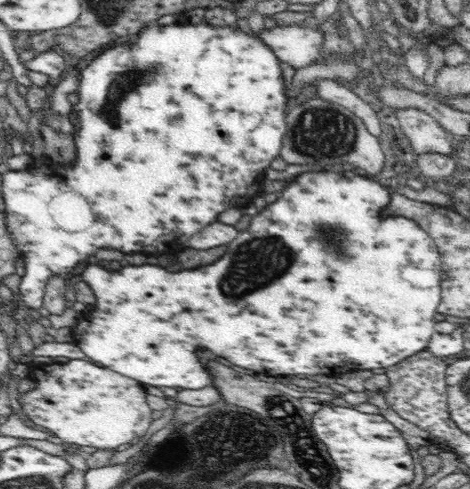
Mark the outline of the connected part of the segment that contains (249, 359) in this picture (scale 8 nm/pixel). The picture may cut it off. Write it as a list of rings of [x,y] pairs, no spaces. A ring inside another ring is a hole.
[[[306,172],[292,180],[292,184],[282,192],[282,196],[270,204],[264,212],[252,217],[247,229],[240,231],[242,238],[234,238],[226,252],[218,262],[211,263],[196,270],[184,272],[168,272],[156,262],[152,264],[136,264],[124,266],[120,270],[106,270],[102,266],[86,266],[82,272],[82,280],[90,286],[96,296],[90,306],[90,313],[78,315],[73,326],[72,340],[92,362],[102,364],[122,376],[134,378],[142,384],[152,386],[170,386],[170,388],[194,389],[210,386],[211,374],[202,362],[196,358],[196,348],[206,348],[216,356],[226,358],[228,362],[252,368],[254,372],[264,372],[268,376],[290,376],[290,374],[326,374],[326,376],[342,376],[348,371],[372,370],[373,368],[388,369],[398,362],[426,349],[431,336],[436,333],[434,314],[440,304],[441,295],[441,258],[432,237],[417,222],[403,216],[382,215],[389,205],[392,189],[372,181],[369,177],[356,176],[354,172],[334,174],[334,172]]]

